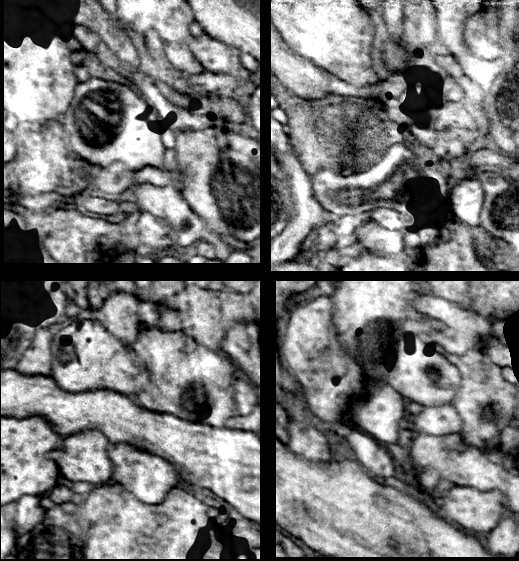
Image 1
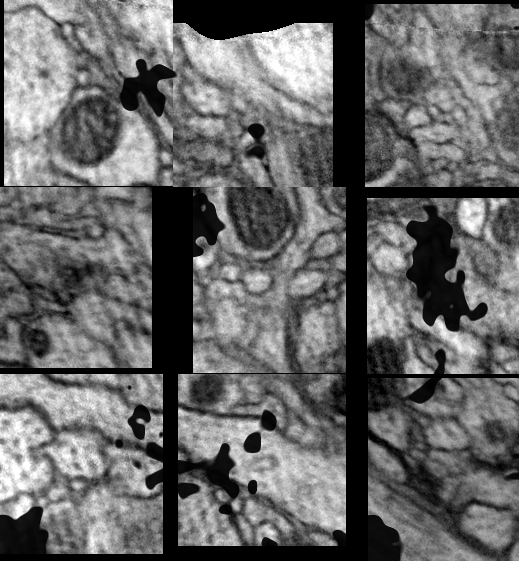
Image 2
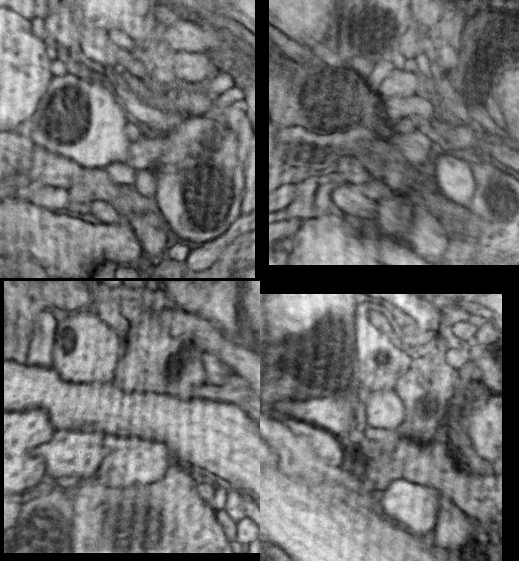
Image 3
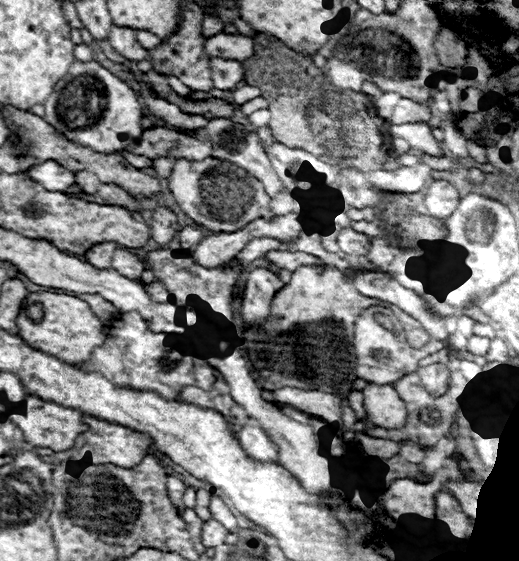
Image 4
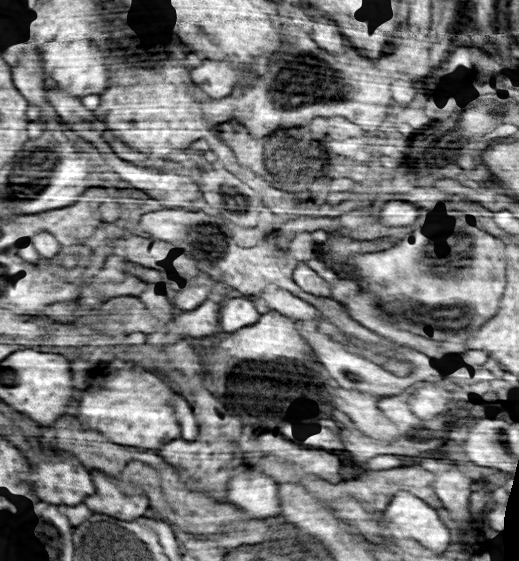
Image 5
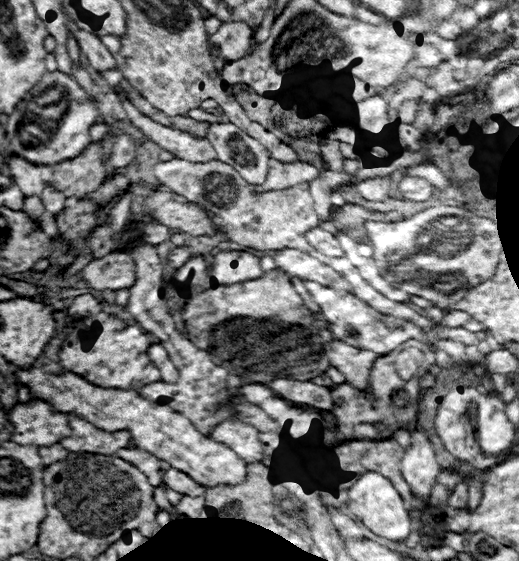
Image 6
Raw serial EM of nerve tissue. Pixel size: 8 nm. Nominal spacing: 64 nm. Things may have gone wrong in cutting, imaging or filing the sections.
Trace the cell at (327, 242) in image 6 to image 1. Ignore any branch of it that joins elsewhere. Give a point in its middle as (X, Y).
(374, 237)

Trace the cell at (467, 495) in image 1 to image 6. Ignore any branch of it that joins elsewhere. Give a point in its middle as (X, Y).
(376, 503)

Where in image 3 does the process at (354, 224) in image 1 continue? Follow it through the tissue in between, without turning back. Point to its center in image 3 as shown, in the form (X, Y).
(301, 207)

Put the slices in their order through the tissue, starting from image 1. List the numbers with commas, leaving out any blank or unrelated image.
1, 2, 3, 4, 5, 6

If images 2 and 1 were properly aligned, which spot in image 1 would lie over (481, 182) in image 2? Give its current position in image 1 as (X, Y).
(480, 175)

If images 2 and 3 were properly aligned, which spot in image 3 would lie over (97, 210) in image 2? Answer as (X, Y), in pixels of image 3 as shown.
(107, 194)

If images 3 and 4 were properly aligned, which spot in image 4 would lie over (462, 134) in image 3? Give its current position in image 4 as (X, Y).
(463, 163)

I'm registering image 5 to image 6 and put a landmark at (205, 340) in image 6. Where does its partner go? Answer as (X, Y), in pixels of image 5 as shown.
(221, 388)

